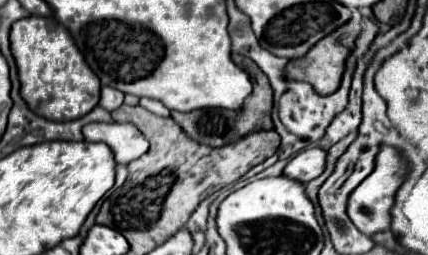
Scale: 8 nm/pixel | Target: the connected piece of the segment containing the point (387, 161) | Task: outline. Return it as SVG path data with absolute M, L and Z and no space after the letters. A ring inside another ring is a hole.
M387 144L379 146L379 154L375 156L375 168L373 172L351 192L349 202L347 202L347 216L351 218L351 222L367 236L373 236L377 232L383 232L389 228L391 224L391 216L389 210L395 202L395 192L401 186L405 176L405 162L399 156L397 150L393 150Z

